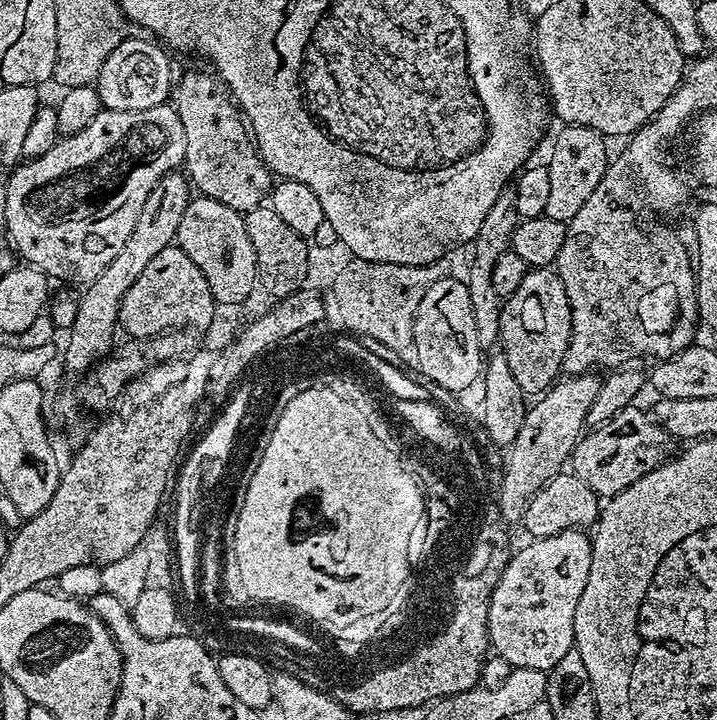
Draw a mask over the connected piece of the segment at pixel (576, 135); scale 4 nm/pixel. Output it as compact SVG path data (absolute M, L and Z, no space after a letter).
M570 124L561 129L556 136L556 145L552 148L550 198L546 201L544 215L567 222L574 218L574 214L578 214L578 210L582 210L586 198L594 194L594 186L602 182L602 174L606 174L608 169L610 151L604 145L607 144L605 137L593 128Z

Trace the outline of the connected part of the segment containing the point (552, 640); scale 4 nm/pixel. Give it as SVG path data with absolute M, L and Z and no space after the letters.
M571 528L553 536L541 536L527 541L529 544L511 557L501 580L494 590L488 615L488 642L493 653L502 655L513 668L530 667L548 673L568 652L573 651L574 610L578 610L578 598L586 590L586 578L590 578L592 541L587 531Z

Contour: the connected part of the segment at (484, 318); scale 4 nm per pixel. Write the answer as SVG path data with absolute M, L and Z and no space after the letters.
M511 190L500 193L490 210L483 219L476 239L471 241L472 265L468 268L466 283L470 294L470 314L474 314L474 330L476 331L476 344L481 350L488 350L491 344L495 345L500 339L500 310L501 301L498 299L492 285L492 271L494 262L502 258L502 254L509 251L512 235L516 229L518 217L514 210L514 194Z

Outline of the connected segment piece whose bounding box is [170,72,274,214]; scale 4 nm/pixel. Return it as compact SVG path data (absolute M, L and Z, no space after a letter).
M188 72L175 81L170 93L170 103L182 124L183 167L191 187L199 195L214 198L243 214L265 203L274 176L263 164L233 101L213 80L204 72Z

